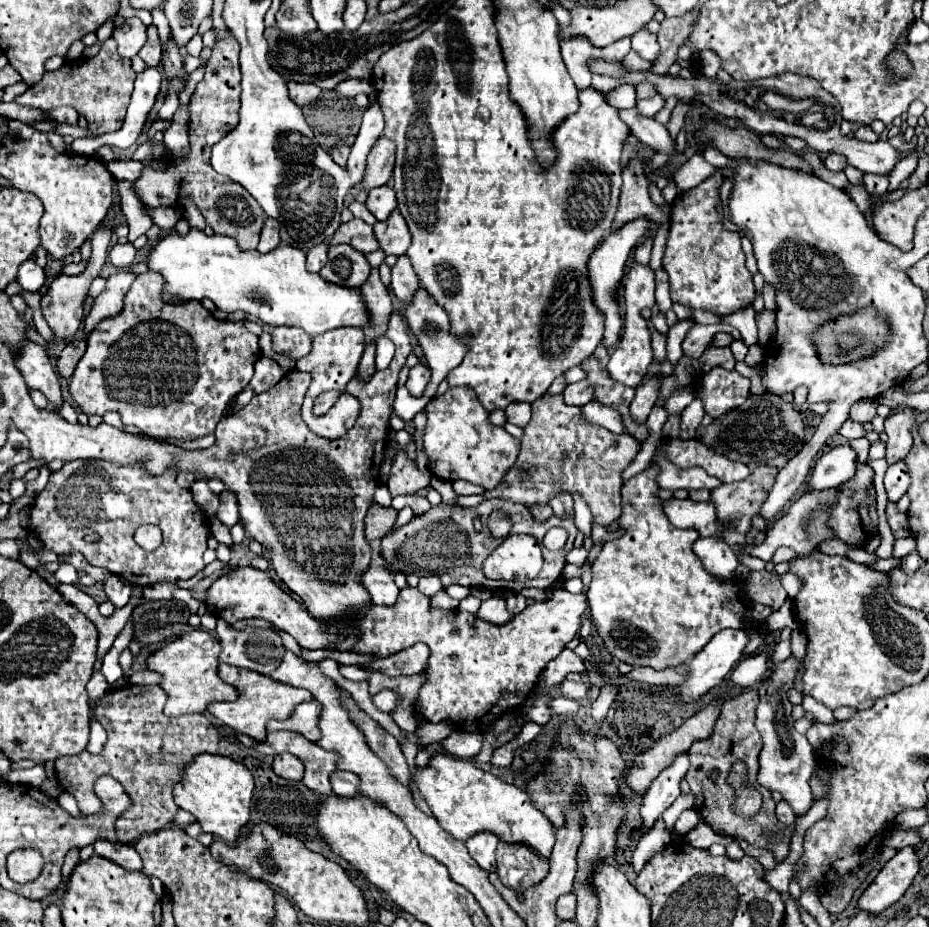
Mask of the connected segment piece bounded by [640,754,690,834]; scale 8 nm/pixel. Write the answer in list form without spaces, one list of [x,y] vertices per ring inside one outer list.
[[[680,754],[670,768],[666,768],[650,786],[650,792],[644,794],[640,804],[640,816],[642,816],[642,834],[654,828],[656,820],[662,818],[664,810],[680,796],[680,780],[688,772],[688,754]]]

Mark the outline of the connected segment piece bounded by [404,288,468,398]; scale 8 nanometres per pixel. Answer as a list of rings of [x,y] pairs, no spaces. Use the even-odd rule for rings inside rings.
[[[420,288],[420,290],[414,294],[412,304],[408,304],[406,310],[404,310],[404,316],[406,316],[408,326],[412,328],[414,336],[418,338],[418,342],[420,342],[424,354],[426,354],[428,366],[430,366],[430,370],[432,370],[430,384],[426,386],[426,392],[424,392],[424,396],[432,398],[432,396],[436,394],[438,384],[448,376],[450,370],[454,370],[454,368],[462,362],[468,346],[466,346],[462,340],[458,340],[456,336],[450,334],[450,322],[448,322],[448,316],[446,316],[444,308],[440,308],[440,306],[434,302],[434,298],[432,298],[424,288]]]

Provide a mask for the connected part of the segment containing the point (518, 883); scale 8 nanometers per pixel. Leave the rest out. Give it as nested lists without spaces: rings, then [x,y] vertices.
[[[498,844],[498,876],[506,888],[524,892],[548,876],[548,862],[522,844]]]

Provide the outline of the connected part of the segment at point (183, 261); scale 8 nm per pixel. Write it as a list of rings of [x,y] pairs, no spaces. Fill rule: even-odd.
[[[192,228],[186,236],[180,236],[176,232],[170,232],[162,240],[158,240],[152,250],[148,252],[146,266],[152,272],[158,272],[164,278],[164,288],[162,288],[162,300],[172,302],[172,304],[182,304],[196,300],[200,302],[202,298],[210,298],[218,310],[222,312],[236,312],[244,310],[246,314],[252,314],[260,318],[264,324],[270,326],[300,326],[304,328],[310,336],[328,332],[332,328],[340,326],[358,326],[362,328],[368,322],[368,312],[362,302],[362,296],[358,290],[342,288],[338,284],[328,284],[320,274],[308,272],[306,266],[306,254],[298,248],[292,248],[288,244],[280,244],[268,254],[260,254],[258,250],[240,250],[238,242],[230,236],[206,236],[204,230]]]

